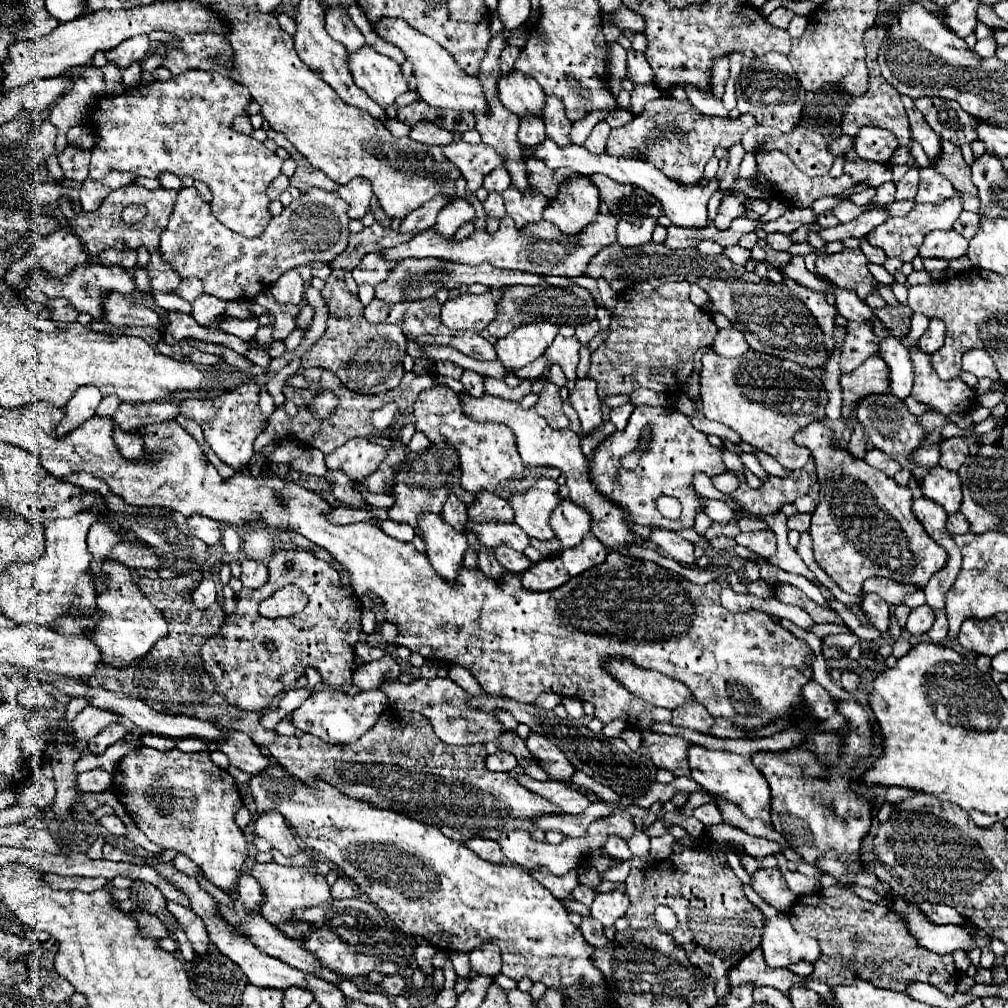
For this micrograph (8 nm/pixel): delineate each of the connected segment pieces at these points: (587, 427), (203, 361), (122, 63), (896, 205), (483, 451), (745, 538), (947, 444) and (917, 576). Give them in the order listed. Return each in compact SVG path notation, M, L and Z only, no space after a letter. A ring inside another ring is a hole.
M577 378L575 380L575 388L571 390L569 396L571 406L575 408L575 412L579 414L581 420L581 434L589 434L591 430L595 430L595 426L599 426L603 422L603 414L601 414L601 400L597 396L597 384L593 378Z
M193 350L193 352L189 354L189 360L191 360L191 362L195 362L195 364L199 364L199 366L213 366L213 364L221 362L221 358L219 358L219 356L211 356L211 354L197 352L197 350Z
M147 36L131 38L131 40L115 46L115 50L107 50L105 58L107 58L107 62L111 62L123 70L123 68L131 66L133 62L143 60L149 54L149 48L151 48L151 44L149 44Z
M903 200L903 202L891 202L887 208L891 216L905 216L915 208L915 204L917 204L915 200Z
M433 386L419 394L415 408L415 424L433 444L449 444L455 446L461 458L461 486L469 492L489 490L499 494L501 498L511 498L511 494L521 494L531 486L531 482L539 478L553 478L557 484L565 484L565 474L559 468L549 466L535 466L527 468L521 462L519 452L515 450L515 436L507 426L499 424L479 424L467 418L459 406L459 396L447 386ZM513 480L513 486L509 486Z
M765 530L765 532L745 532L745 534L741 532L735 538L735 542L743 544L751 552L757 552L757 554L766 559L775 554L775 534L771 530Z
M965 436L949 438L949 440L943 440L943 444L941 444L939 464L947 470L957 472L967 456L969 456L969 438L965 438Z
M811 422L809 426L801 428L793 440L799 446L805 446L811 450L811 456L815 460L817 478L819 478L819 504L817 510L811 516L811 540L813 540L813 552L819 568L845 592L859 596L861 584L867 578L875 576L887 576L901 584L911 584L919 590L929 582L929 578L935 574L935 570L945 568L947 564L947 550L941 548L931 536L923 530L915 514L911 512L911 492L909 488L899 486L893 478L889 478L885 472L869 466L865 460L859 460L847 452L845 446L837 444L835 432L827 428L821 422Z

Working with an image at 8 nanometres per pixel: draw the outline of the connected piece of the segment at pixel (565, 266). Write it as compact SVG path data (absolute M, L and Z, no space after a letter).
M597 214L597 220L587 224L579 234L563 234L557 230L555 224L541 220L541 222L531 222L523 228L515 228L511 218L503 218L501 226L495 234L487 232L475 232L473 238L467 238L463 242L455 240L445 240L441 234L435 230L425 230L417 234L411 242L403 242L403 246L395 246L391 250L383 250L383 256L391 262L399 262L405 258L443 258L459 264L483 264L489 262L495 268L509 268L509 270L521 270L521 272L531 272L531 274L547 274L547 276L581 276L583 270L587 268L587 262L597 254L601 248L609 246L611 242L617 240L617 214Z

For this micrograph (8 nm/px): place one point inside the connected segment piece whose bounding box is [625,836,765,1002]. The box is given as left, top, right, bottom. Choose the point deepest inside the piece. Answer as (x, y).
(717, 925)

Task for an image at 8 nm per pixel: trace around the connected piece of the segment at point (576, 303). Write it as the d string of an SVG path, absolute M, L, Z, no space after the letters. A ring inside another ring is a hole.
M539 284L539 286L509 286L505 288L507 294L503 294L503 302L499 302L497 318L491 322L491 334L495 338L507 336L511 330L515 330L519 324L529 324L529 322L539 322L539 320L549 320L559 324L589 324L595 320L595 300L593 296L581 288L581 286L549 286L549 284Z

